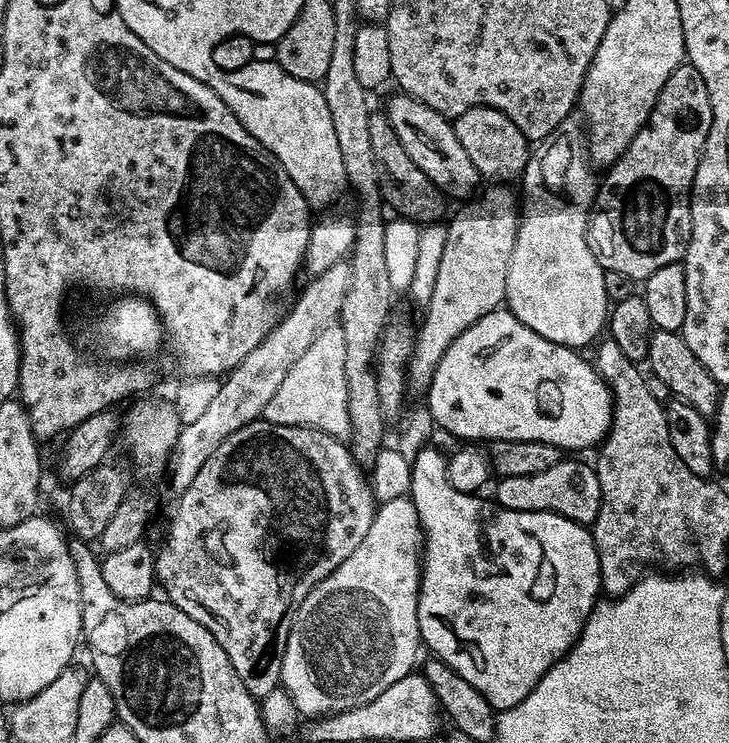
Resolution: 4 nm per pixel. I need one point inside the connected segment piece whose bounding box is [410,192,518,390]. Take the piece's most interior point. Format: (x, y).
(471, 283)

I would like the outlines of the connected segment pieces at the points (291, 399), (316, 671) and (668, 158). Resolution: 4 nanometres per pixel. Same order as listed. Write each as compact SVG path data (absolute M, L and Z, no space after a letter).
M339 322L326 326L310 342L306 354L294 362L283 378L282 384L275 391L270 402L266 403L263 412L263 419L272 424L281 424L282 426L302 426L303 428L317 428L331 436L347 437L350 433L350 414L346 406L346 334L342 334L342 326Z
M405 495L381 503L374 522L370 522L370 530L366 530L366 538L358 542L354 554L312 587L292 619L280 683L290 694L301 717L328 716L332 712L362 706L370 702L370 698L378 698L378 694L382 694L386 686L398 682L398 678L413 675L416 655L422 652L418 626L421 571L422 529L414 502Z
M680 64L666 78L666 86L662 86L642 130L638 130L627 150L607 169L608 177L605 180L603 177L596 193L588 217L588 245L605 272L619 270L643 282L654 270L683 261L692 233L692 183L711 125L710 94L706 82L702 82L702 74L692 64Z

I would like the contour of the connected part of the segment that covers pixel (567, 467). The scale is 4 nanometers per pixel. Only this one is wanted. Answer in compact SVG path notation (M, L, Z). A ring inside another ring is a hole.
M561 458L558 466L549 466L539 474L502 476L495 482L497 483L495 503L502 505L506 510L553 512L585 526L591 526L598 518L602 490L598 486L596 469L591 463L583 464L580 460Z

